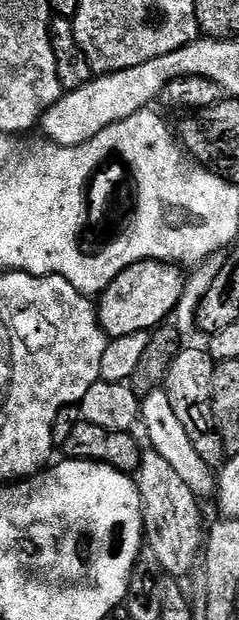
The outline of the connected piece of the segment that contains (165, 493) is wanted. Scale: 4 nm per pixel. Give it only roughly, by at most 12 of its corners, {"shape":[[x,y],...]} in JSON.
{"shape":[[152,448],[136,481],[145,545],[182,580],[204,550],[200,500]]}

